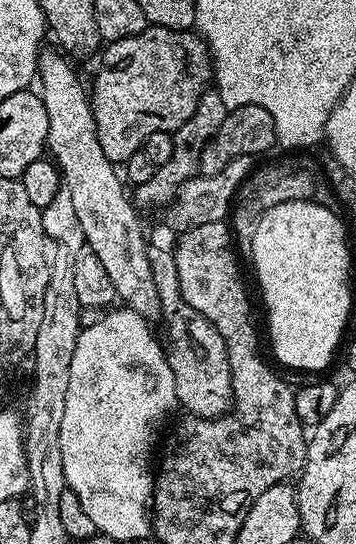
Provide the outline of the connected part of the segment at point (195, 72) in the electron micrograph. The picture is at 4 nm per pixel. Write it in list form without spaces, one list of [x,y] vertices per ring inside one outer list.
[[[148,26],[140,34],[123,40],[111,40],[105,47],[106,53],[103,54],[102,61],[98,64],[98,73],[94,76],[92,107],[100,138],[100,150],[104,150],[113,164],[122,166],[133,152],[139,151],[148,134],[172,134],[192,116],[200,98],[212,84],[212,53],[197,31],[181,32],[157,26]]]

